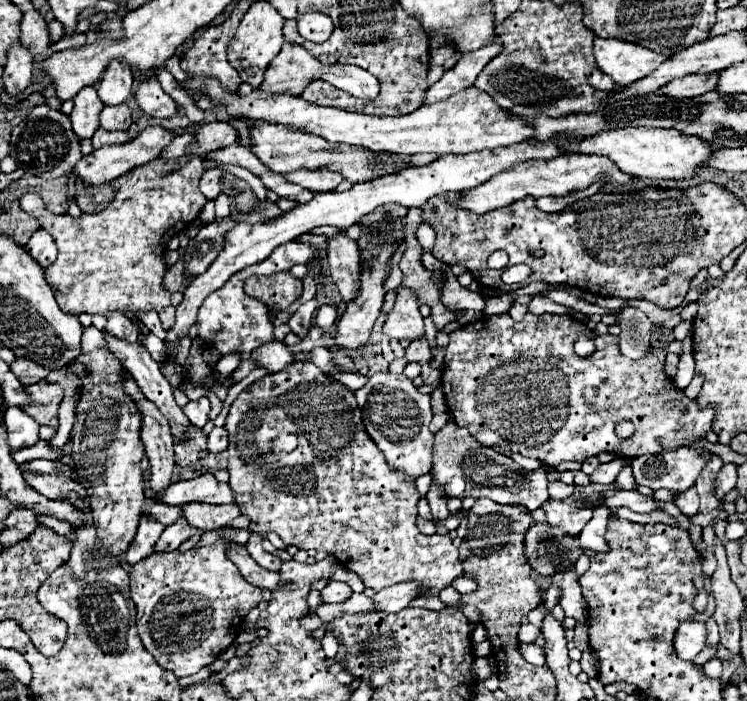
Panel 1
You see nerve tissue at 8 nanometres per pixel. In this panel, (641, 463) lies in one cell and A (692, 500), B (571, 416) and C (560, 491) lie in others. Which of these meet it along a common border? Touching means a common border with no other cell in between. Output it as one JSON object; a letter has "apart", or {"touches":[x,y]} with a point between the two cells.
{"A":{"touches":[685,490]},"B":{"touches":[660,451]},"C":"apart"}

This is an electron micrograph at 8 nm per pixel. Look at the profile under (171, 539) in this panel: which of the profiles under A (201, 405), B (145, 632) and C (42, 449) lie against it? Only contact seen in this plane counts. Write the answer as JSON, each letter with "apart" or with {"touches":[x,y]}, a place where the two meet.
{"A":"apart","B":{"touches":[167,551]},"C":"apart"}

